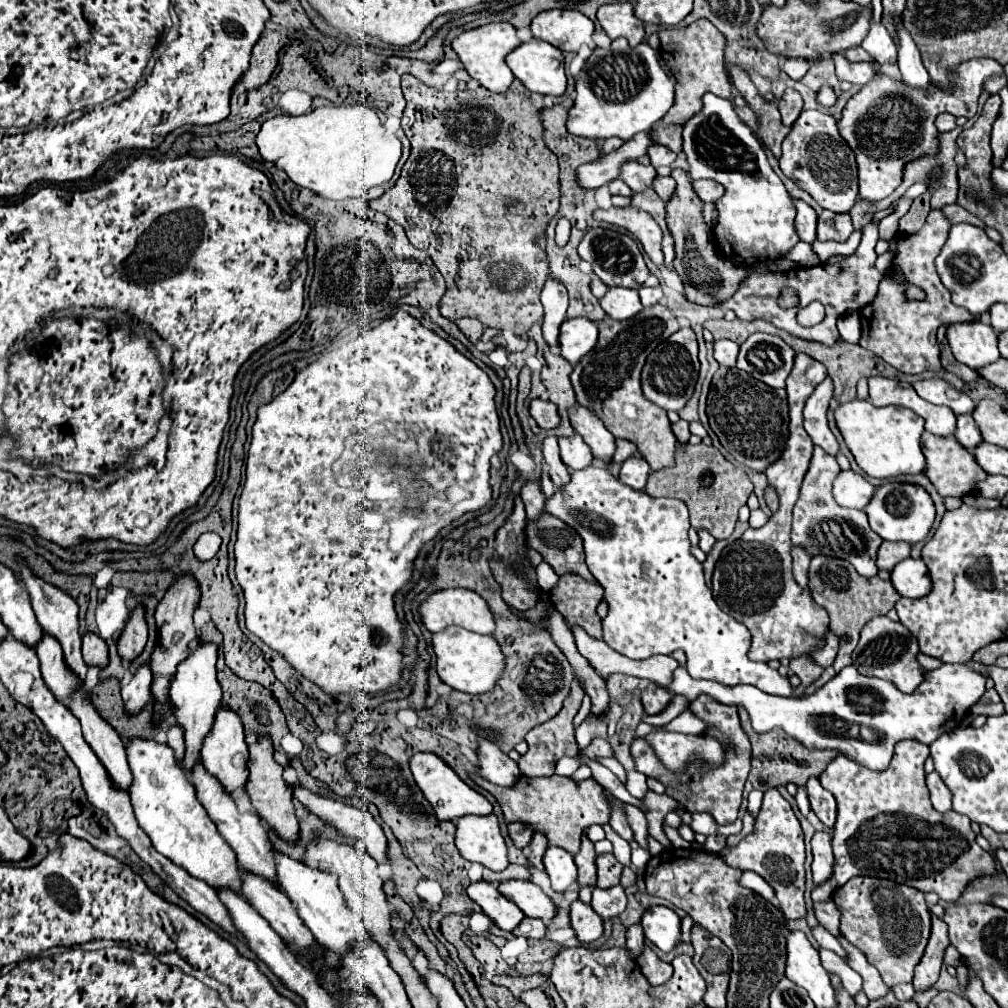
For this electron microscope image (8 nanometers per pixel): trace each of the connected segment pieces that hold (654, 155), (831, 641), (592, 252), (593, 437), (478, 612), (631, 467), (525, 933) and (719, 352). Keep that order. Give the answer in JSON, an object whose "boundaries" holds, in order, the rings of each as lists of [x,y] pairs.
{"boundaries":[[[[652,145],[652,147],[648,149],[648,157],[650,157],[652,165],[658,169],[658,167],[662,167],[662,165],[672,165],[672,161],[676,159],[676,153],[670,151],[670,149],[664,147],[664,145]]],[[[828,631],[828,633],[826,633],[826,645],[824,645],[824,649],[814,651],[810,657],[812,657],[820,667],[826,669],[826,667],[830,667],[830,665],[834,663],[836,653],[838,653],[838,639]]],[[[590,229],[582,243],[578,245],[578,255],[592,265],[592,271],[608,285],[608,287],[628,287],[628,289],[642,289],[642,287],[658,287],[660,281],[648,271],[642,253],[636,241],[630,235],[616,233],[612,229]]],[[[576,405],[572,411],[572,427],[578,435],[582,435],[584,443],[592,449],[592,455],[598,465],[612,463],[612,457],[616,453],[614,435],[604,427],[604,423],[586,407]]],[[[444,589],[430,595],[422,601],[420,615],[432,633],[440,633],[452,625],[482,635],[492,635],[496,629],[488,603],[470,589]]],[[[628,457],[620,469],[620,481],[632,489],[644,489],[650,475],[650,465],[642,457]]],[[[524,917],[524,921],[512,933],[522,935],[522,937],[532,937],[532,939],[544,939],[546,937],[546,925],[540,919]]],[[[728,339],[714,341],[714,359],[722,367],[734,367],[736,357],[738,357],[738,345],[734,341],[728,341]]]]}

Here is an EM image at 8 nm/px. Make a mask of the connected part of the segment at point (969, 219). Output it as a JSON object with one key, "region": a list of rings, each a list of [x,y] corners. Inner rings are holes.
{"region":[[[952,203],[952,205],[942,207],[942,213],[946,215],[946,219],[948,219],[950,223],[960,223],[960,221],[964,221],[964,223],[972,223],[972,225],[984,227],[984,223],[982,223],[980,219],[976,219],[974,215],[970,215],[970,213],[968,213],[966,209],[962,209],[958,203]]]}

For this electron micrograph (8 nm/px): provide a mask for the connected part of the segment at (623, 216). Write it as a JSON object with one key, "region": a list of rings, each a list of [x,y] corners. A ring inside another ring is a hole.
{"region":[[[612,207],[608,211],[596,209],[594,219],[606,221],[618,227],[628,229],[632,235],[638,237],[638,241],[644,245],[646,255],[652,259],[656,267],[664,265],[664,253],[662,253],[662,229],[660,225],[648,215],[646,211],[634,209],[634,207]]]}

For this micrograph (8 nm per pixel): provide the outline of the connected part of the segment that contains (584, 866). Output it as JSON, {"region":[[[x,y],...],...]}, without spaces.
{"region":[[[588,835],[582,837],[582,849],[574,857],[578,865],[578,883],[584,885],[596,885],[596,851]]]}

